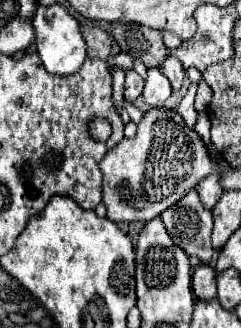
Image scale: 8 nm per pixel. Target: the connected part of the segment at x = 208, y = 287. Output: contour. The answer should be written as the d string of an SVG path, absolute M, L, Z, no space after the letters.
M197 266L193 272L193 292L199 300L215 298L215 270L209 266Z

